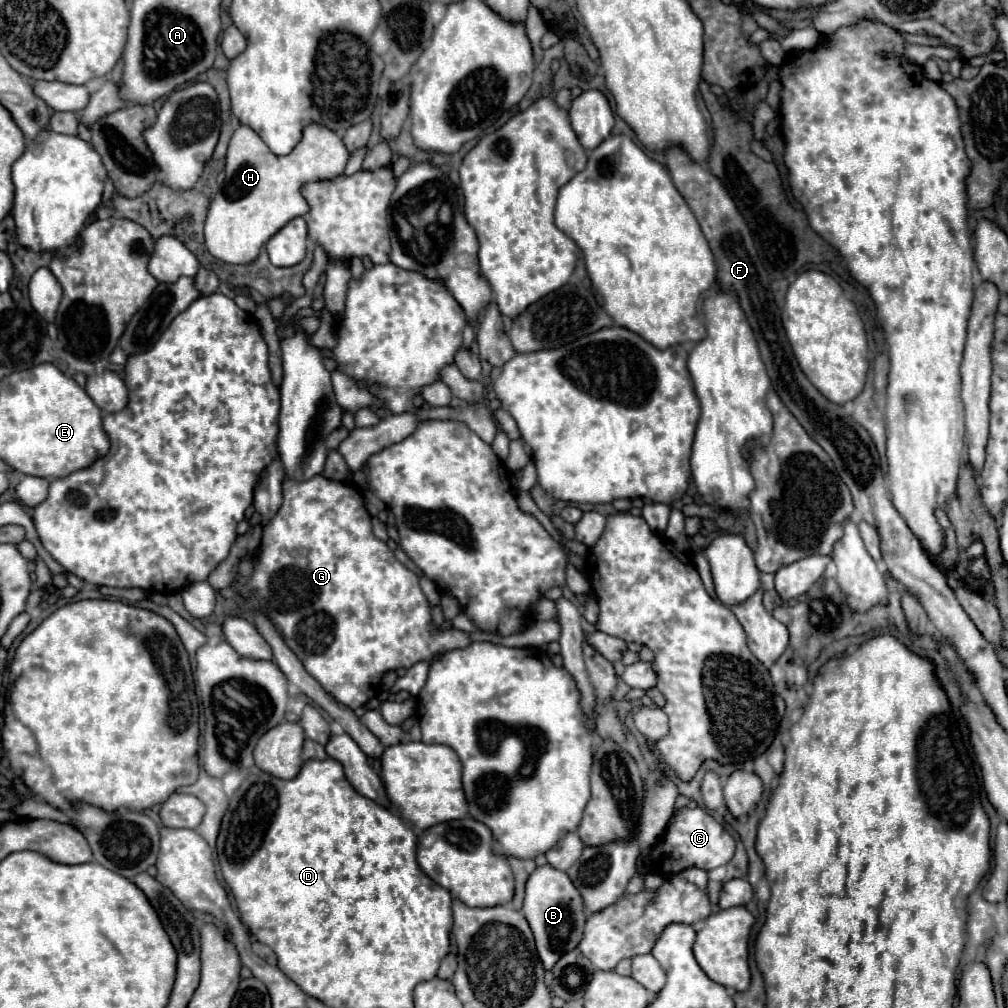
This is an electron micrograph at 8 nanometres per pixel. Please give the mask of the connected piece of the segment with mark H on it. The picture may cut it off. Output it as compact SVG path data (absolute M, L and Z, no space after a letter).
M309 124L301 142L287 156L275 156L265 142L249 128L239 126L229 142L225 178L221 192L209 204L205 218L205 246L209 254L227 264L253 262L267 240L289 220L309 214L309 204L301 194L307 182L333 180L343 174L349 152L343 140L329 128Z

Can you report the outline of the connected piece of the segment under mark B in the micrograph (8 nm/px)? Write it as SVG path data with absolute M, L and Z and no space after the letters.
M549 864L539 866L529 876L521 912L525 914L525 918L533 930L537 954L539 954L545 970L551 970L565 952L573 950L581 942L585 920L587 920L583 900L579 896L577 888L573 886L573 882L569 880L569 876L565 872L551 868Z

